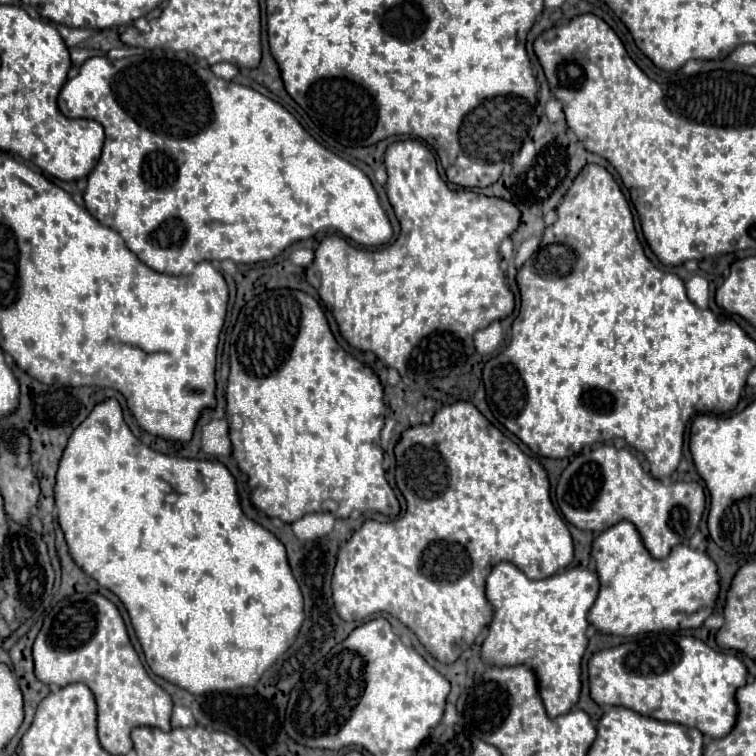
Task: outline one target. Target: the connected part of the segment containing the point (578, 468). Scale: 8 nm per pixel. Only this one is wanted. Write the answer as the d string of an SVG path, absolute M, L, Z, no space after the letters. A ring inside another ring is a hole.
M600 446L588 454L576 456L560 474L556 484L556 502L564 518L580 530L600 532L622 520L632 522L652 558L666 558L674 546L684 544L694 536L706 508L700 484L662 484L642 470L632 452L616 450L614 446Z

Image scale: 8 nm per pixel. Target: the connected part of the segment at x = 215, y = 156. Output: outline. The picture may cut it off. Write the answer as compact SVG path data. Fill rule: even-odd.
M144 52L142 56L130 56L122 60L110 60L106 56L94 56L88 58L78 74L62 86L58 94L58 108L68 118L92 118L104 126L106 142L102 148L102 156L96 164L96 168L88 174L88 186L84 192L86 210L100 220L104 226L116 230L126 246L152 270L162 274L190 274L192 268L202 260L232 260L236 264L252 264L260 260L270 260L278 256L286 246L290 246L296 240L304 240L310 236L316 236L318 232L340 232L346 238L354 240L362 246L380 246L386 244L392 238L392 226L388 222L386 212L380 206L378 194L372 188L372 182L368 176L352 166L350 162L342 160L334 152L326 150L322 144L318 144L302 126L300 122L278 102L262 96L260 92L222 80L210 72L210 68L204 68L200 64L184 64L180 62L180 54L176 52Z

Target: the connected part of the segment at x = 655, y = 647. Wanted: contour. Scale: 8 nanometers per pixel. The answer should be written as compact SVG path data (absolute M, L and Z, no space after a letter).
M666 632L638 636L588 660L590 698L596 704L624 706L662 722L692 726L710 738L726 736L736 724L734 692L746 684L746 674L738 656L716 652L698 638Z

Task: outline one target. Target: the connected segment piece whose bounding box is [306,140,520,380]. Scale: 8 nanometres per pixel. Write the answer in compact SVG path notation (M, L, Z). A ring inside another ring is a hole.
M400 140L400 142L390 144L386 148L386 154L384 154L384 164L386 164L386 172L388 172L386 194L388 194L388 200L390 200L390 204L394 208L394 214L396 214L396 218L400 222L400 228L402 228L398 240L394 244L387 245L386 248L379 247L371 250L354 246L350 242L346 242L344 238L336 236L336 234L326 236L326 238L320 240L320 244L318 244L318 248L314 252L312 264L306 268L306 280L316 288L318 296L324 302L324 306L332 312L342 338L352 348L374 352L376 358L384 366L396 368L404 380L420 380L420 378L430 380L430 378L436 378L436 376L446 376L452 368L456 368L460 362L464 362L468 356L474 354L474 332L476 330L486 328L494 320L506 318L514 310L514 296L512 296L510 288L504 284L504 272L500 270L498 246L500 246L500 242L504 238L508 238L518 228L518 224L520 224L520 210L514 204L504 202L500 198L488 198L488 196L482 196L482 194L476 194L476 192L468 192L468 190L462 190L462 192L450 190L444 184L444 180L440 178L438 170L436 170L434 154L418 140Z

